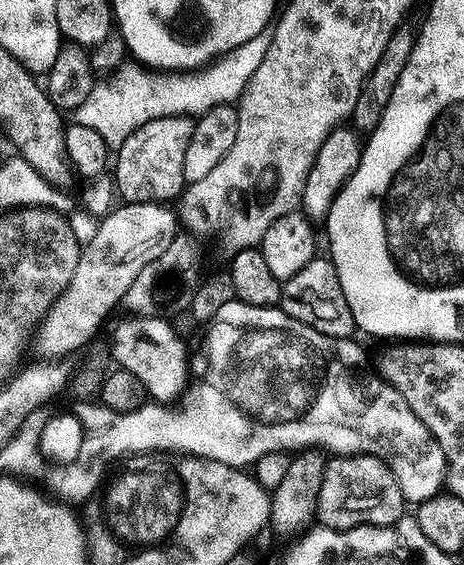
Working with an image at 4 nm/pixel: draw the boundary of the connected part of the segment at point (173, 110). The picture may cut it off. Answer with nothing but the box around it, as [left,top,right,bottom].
[72,32,272,147]

